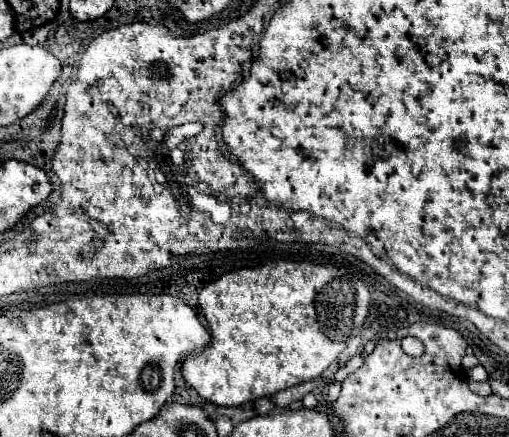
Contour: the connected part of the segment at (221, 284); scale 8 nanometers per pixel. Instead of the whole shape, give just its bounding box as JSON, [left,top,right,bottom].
[182,261,370,407]

